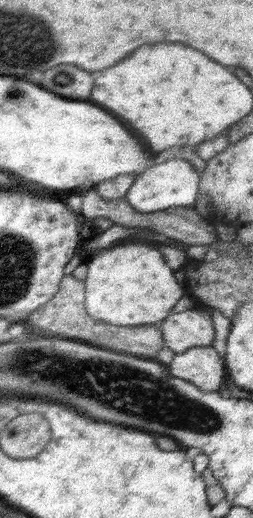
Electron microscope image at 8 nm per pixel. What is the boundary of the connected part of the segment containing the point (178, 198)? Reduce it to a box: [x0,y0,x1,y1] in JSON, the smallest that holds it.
[126,158,200,212]

